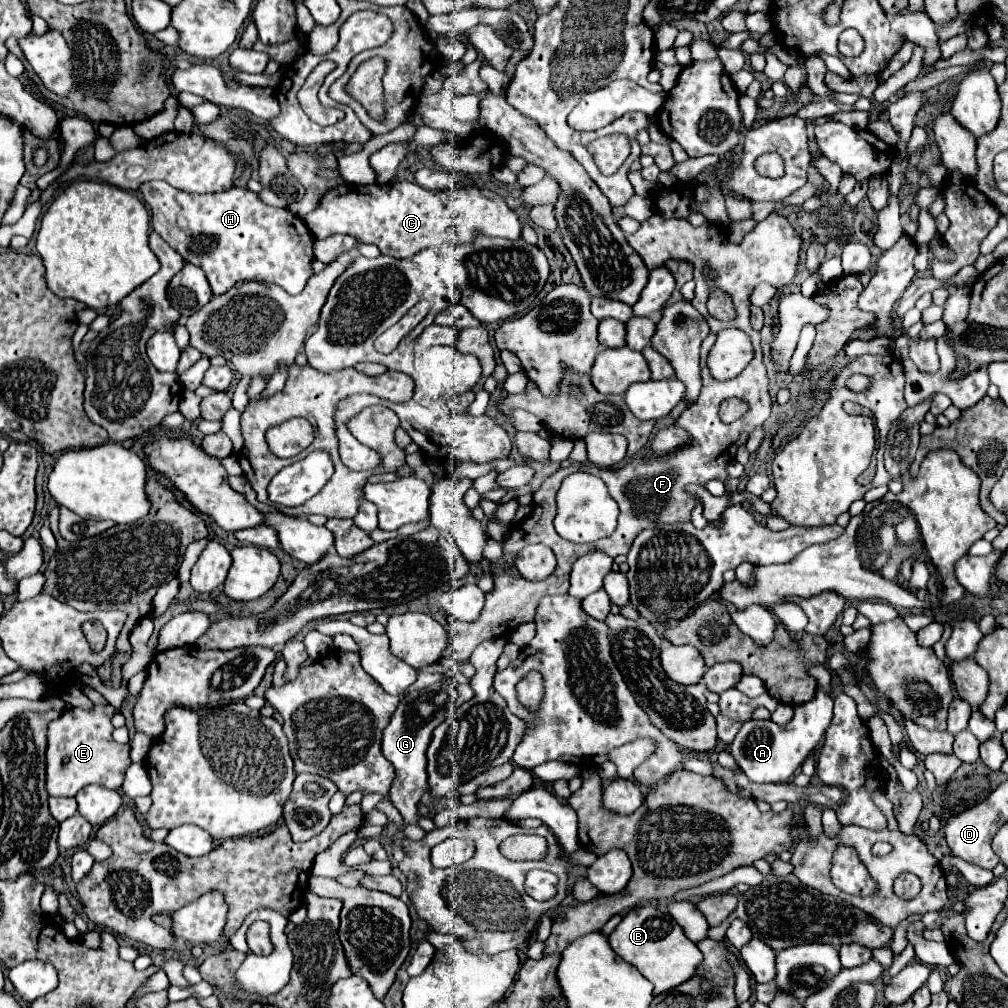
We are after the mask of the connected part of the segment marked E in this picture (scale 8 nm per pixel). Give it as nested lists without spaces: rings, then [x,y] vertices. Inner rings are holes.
[[[94,706],[92,712],[82,708],[70,708],[60,718],[52,720],[48,726],[48,750],[46,750],[46,790],[52,797],[75,797],[78,790],[88,784],[98,784],[110,790],[118,790],[124,780],[126,768],[132,764],[130,760],[130,744],[118,744],[112,740],[112,718],[114,708],[110,706]]]

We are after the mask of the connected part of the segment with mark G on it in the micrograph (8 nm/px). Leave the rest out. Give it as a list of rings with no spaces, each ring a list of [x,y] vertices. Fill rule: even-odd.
[[[444,676],[444,680],[418,690],[418,692],[408,692],[402,702],[398,704],[390,724],[382,732],[382,754],[386,760],[392,762],[396,768],[396,778],[390,788],[390,800],[394,806],[400,810],[404,816],[406,824],[416,824],[418,820],[418,802],[422,794],[428,788],[428,778],[426,778],[426,748],[432,738],[432,730],[446,720],[446,716],[456,710],[460,704],[464,704],[472,690],[470,684],[456,684],[452,678]]]

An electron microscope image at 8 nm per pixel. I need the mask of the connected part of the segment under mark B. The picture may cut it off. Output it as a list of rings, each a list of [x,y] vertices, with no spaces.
[[[654,906],[632,908],[608,936],[608,942],[622,960],[636,966],[642,976],[654,984],[654,994],[672,990],[688,980],[688,976],[696,972],[702,960],[702,952],[698,950],[698,946],[686,938],[682,928],[668,914],[660,912]]]

